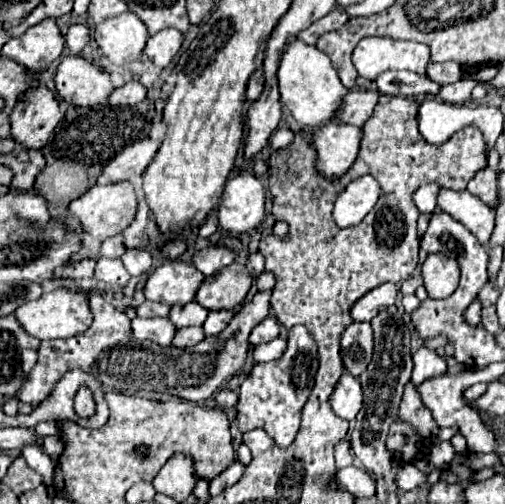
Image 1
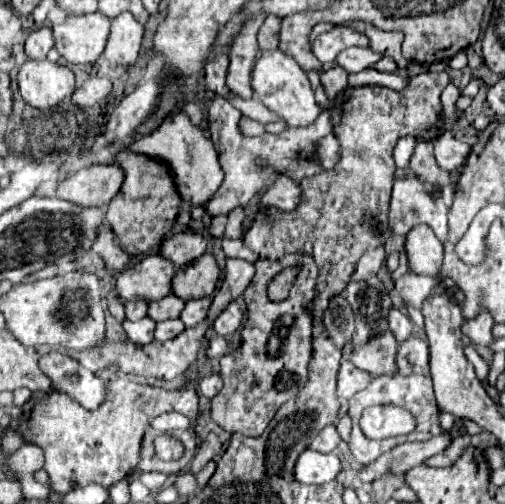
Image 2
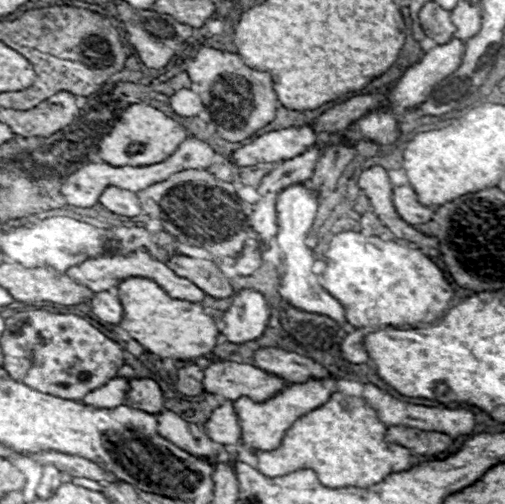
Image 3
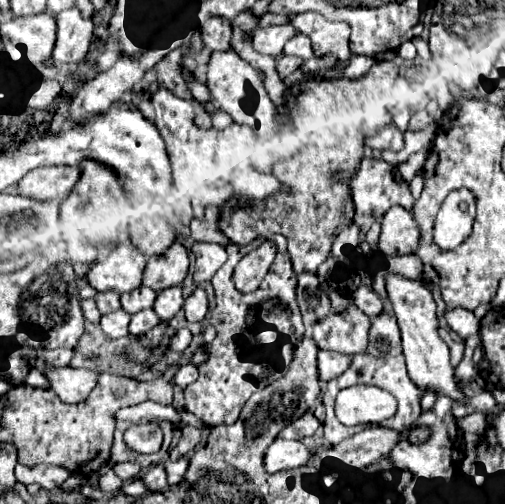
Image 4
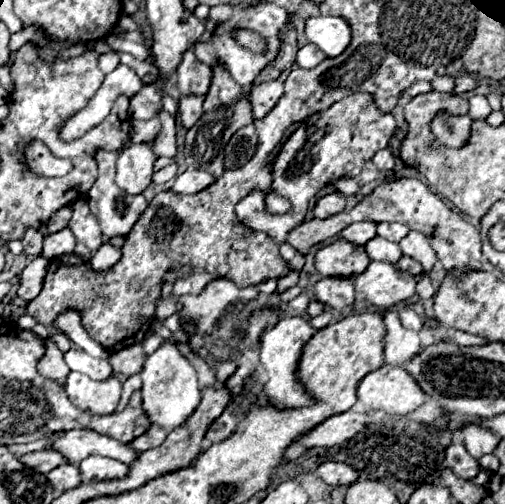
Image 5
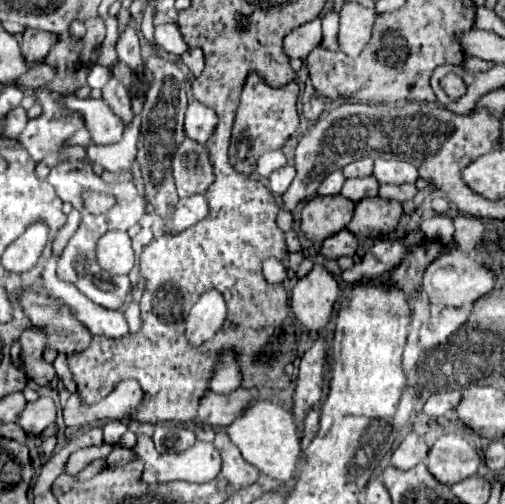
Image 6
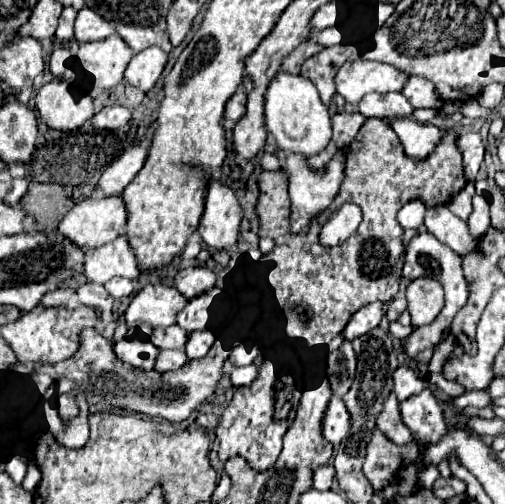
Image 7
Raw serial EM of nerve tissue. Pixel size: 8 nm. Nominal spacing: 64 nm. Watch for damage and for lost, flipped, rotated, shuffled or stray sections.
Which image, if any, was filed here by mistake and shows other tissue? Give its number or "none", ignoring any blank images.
3

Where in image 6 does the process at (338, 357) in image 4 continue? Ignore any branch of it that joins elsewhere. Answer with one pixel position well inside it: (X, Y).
(199, 120)

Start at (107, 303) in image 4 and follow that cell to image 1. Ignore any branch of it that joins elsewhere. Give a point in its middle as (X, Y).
(146, 310)

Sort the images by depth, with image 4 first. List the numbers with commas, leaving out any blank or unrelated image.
4, 2, 5, 7, 1, 6

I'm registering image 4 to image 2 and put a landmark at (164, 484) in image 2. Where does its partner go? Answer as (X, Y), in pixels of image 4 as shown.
(141, 475)

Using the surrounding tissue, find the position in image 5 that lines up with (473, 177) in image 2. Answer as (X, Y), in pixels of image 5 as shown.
(51, 207)

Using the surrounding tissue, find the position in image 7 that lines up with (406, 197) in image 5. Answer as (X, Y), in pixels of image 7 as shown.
(174, 397)

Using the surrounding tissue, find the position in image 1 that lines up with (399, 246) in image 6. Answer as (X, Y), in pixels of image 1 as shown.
(154, 254)

